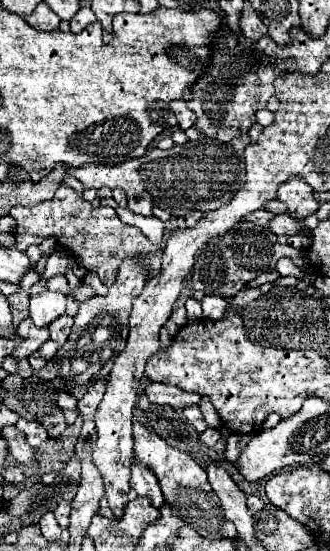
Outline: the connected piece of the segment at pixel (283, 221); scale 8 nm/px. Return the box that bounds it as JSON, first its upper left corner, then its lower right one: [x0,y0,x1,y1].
[269,214,303,236]

